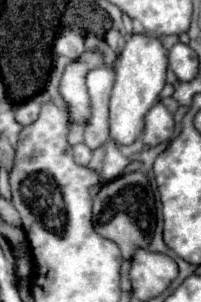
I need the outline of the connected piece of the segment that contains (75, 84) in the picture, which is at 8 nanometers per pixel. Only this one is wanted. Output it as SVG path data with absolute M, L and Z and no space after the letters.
M86 52L80 60L72 62L60 82L60 94L70 104L70 112L74 120L86 120L90 112L90 100L88 100L88 88L86 88L86 72L94 66L100 66L102 60L100 54Z

